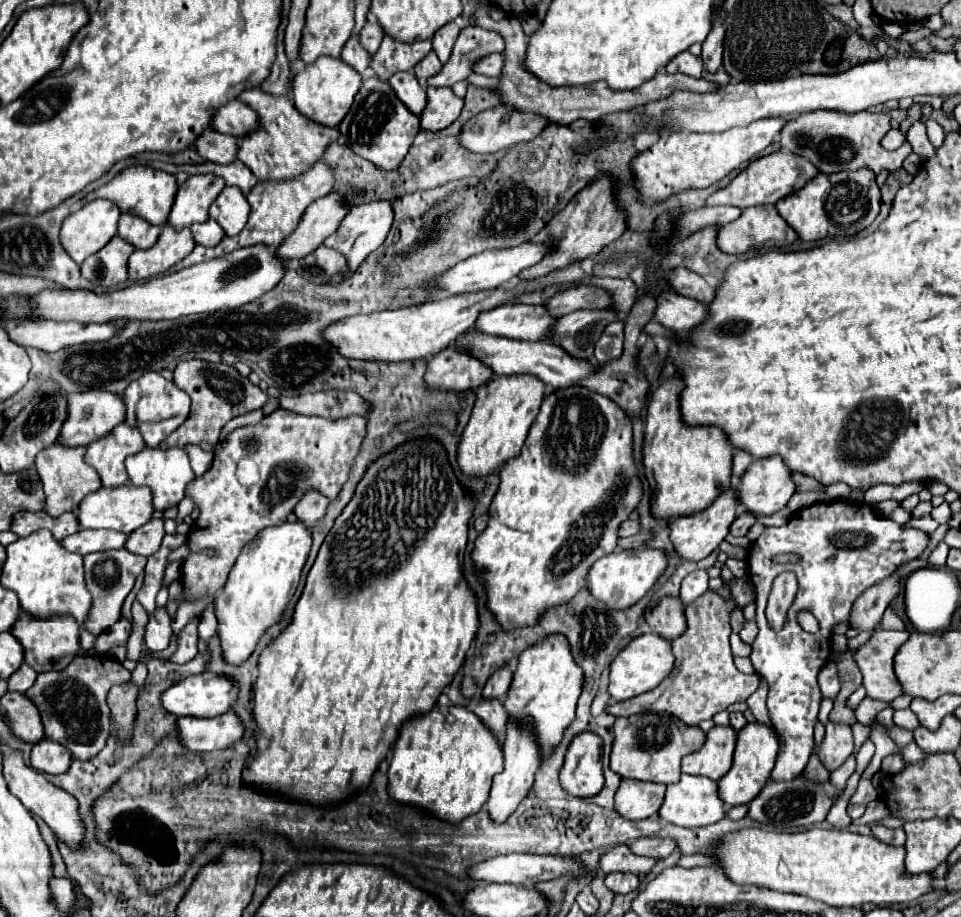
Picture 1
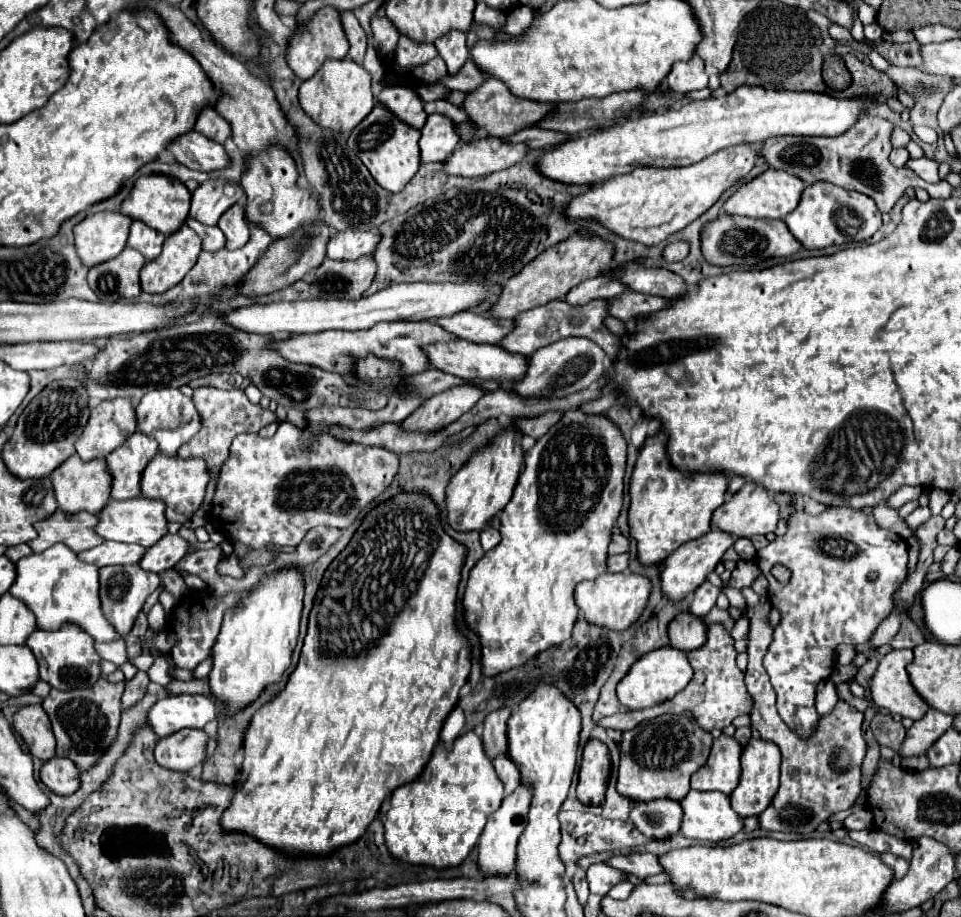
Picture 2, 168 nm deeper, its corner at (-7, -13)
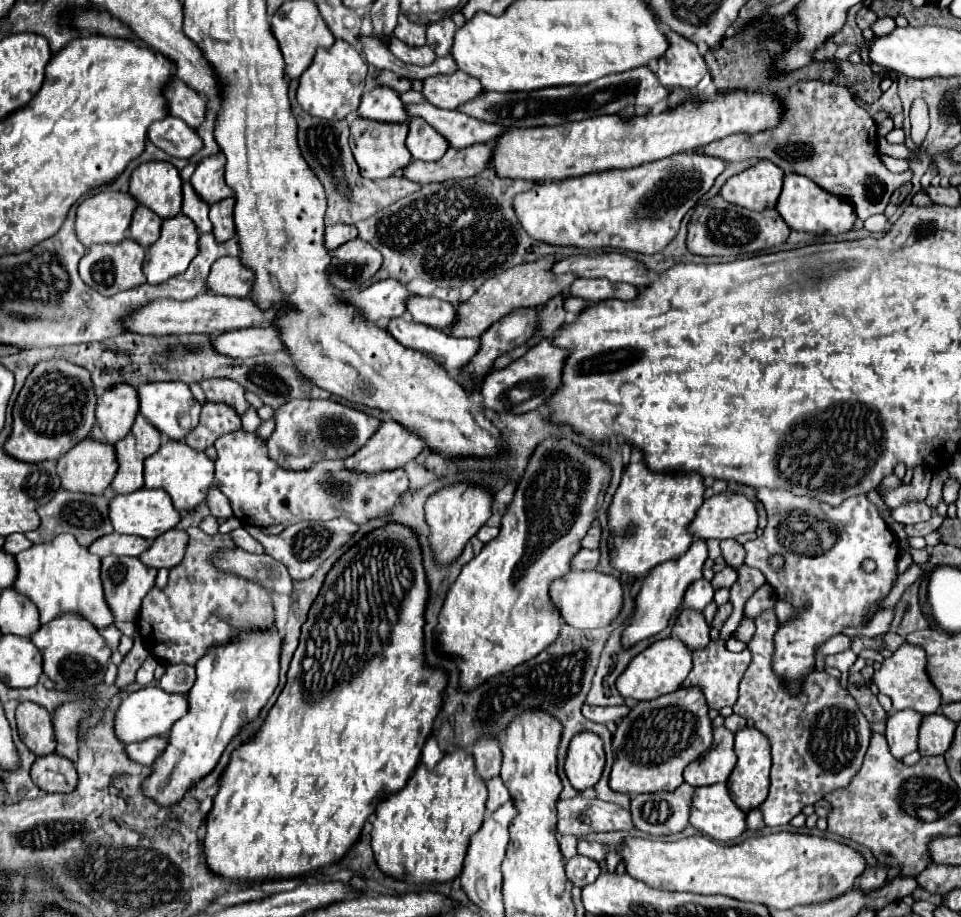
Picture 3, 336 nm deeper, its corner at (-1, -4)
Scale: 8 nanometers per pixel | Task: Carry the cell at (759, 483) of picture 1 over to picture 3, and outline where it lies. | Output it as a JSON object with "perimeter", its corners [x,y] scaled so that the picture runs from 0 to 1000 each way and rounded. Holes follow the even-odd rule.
{"perimeter":[[[752,537],[736,543],[732,552],[725,556],[725,563],[717,571],[717,580],[721,587],[727,589],[754,589],[754,587],[767,587],[769,582],[775,580],[786,580],[788,578],[788,556],[781,545],[777,545],[773,539],[763,539],[763,537]]]}

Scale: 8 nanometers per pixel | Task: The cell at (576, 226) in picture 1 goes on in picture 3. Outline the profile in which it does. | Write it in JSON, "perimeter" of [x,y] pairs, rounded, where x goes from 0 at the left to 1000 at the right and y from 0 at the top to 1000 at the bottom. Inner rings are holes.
{"perimeter":[[[563,281],[561,286],[540,288],[540,290],[534,290],[532,294],[525,294],[523,299],[517,299],[515,303],[509,303],[501,314],[496,314],[496,318],[488,327],[484,327],[476,334],[471,356],[461,362],[469,364],[469,366],[498,369],[511,353],[515,353],[523,345],[532,342],[534,338],[567,334],[569,327],[590,318],[590,312],[594,312],[594,308],[600,303],[598,299],[584,299],[584,301],[573,299],[575,286],[578,286],[578,281]]]}

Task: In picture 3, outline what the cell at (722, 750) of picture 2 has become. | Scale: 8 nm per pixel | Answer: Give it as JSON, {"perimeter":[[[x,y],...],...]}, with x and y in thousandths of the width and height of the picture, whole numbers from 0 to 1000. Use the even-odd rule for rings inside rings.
{"perimeter":[[[750,792],[742,796],[742,805],[740,818],[713,838],[713,853],[723,859],[757,853],[765,838],[767,824],[763,820],[763,800]]]}

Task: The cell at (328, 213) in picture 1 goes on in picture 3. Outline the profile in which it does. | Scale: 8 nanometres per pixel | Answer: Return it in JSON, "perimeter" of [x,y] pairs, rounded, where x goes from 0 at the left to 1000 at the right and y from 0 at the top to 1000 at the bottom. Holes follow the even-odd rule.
{"perimeter":[[[228,281],[215,301],[215,316],[230,323],[255,325],[261,318],[263,299],[251,290],[249,281]]]}

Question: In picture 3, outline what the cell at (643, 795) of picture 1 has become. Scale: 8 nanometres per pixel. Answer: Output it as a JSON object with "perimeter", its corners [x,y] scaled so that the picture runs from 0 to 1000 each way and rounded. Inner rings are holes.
{"perimeter":[[[709,855],[700,864],[682,864],[659,868],[657,888],[661,903],[673,909],[702,909],[717,899],[719,870],[723,859]]]}

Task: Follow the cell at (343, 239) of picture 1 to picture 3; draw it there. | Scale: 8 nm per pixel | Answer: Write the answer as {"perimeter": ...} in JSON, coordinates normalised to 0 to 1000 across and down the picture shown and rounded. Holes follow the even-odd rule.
{"perimeter":[[[347,244],[338,249],[338,270],[340,273],[349,273],[351,268],[367,262],[371,257],[371,249],[369,246],[361,246],[361,244]]]}

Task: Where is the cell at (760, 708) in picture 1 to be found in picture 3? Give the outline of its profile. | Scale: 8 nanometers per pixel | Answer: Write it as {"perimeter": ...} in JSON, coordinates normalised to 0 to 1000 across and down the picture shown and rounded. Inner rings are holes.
{"perimeter":[[[796,665],[786,674],[786,683],[786,694],[777,702],[784,720],[771,742],[769,763],[763,770],[763,776],[773,783],[784,783],[786,794],[800,805],[804,824],[802,862],[790,883],[796,890],[796,899],[809,903],[821,899],[836,879],[848,877],[856,870],[856,866],[886,853],[898,833],[908,796],[892,766],[875,748],[875,742],[861,733],[842,733],[836,739],[831,757],[821,757],[815,750],[813,739],[802,728],[802,715],[806,709],[804,689],[811,687],[806,667]]]}

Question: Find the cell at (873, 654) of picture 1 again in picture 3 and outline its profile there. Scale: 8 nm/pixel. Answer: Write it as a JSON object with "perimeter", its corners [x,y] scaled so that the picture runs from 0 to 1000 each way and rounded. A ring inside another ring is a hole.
{"perimeter":[[[942,702],[938,704],[927,718],[923,718],[917,728],[908,735],[908,744],[913,746],[915,755],[923,757],[929,763],[931,774],[942,774],[948,772],[960,781],[973,779],[975,772],[979,770],[979,757],[971,748],[969,739],[965,737],[965,715],[956,704]]]}

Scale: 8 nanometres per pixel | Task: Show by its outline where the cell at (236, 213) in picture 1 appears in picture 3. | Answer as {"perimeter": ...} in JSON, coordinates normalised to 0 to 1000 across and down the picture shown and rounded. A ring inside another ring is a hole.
{"perimeter":[[[234,216],[234,218],[228,218],[220,225],[217,238],[222,242],[222,257],[226,264],[236,264],[245,257],[242,225],[245,225],[245,216]]]}

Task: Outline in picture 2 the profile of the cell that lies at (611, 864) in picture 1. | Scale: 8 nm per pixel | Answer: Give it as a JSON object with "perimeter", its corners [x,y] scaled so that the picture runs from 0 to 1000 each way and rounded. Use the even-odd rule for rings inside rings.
{"perimeter":[[[619,941],[611,948],[611,961],[613,961],[615,974],[632,976],[638,965],[652,961],[652,952],[646,948],[640,948],[632,941]]]}

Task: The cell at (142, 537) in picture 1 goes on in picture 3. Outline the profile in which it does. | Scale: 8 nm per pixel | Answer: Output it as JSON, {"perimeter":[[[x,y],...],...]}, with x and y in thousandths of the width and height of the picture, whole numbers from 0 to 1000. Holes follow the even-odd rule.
{"perimeter":[[[176,578],[174,582],[168,582],[165,587],[159,589],[157,600],[153,600],[153,604],[147,604],[147,613],[155,619],[182,619],[184,615],[188,615],[190,606],[193,606],[193,598],[195,598],[197,585],[190,578]]]}

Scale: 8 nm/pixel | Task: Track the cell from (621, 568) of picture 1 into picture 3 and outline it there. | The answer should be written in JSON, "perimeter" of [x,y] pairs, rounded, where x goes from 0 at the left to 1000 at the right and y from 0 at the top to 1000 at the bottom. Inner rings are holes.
{"perimeter":[[[594,622],[594,626],[588,626],[573,635],[571,648],[573,648],[573,656],[580,663],[584,676],[605,687],[632,683],[646,667],[646,659],[648,659],[648,641],[644,632],[632,626],[625,626],[621,622],[615,622],[615,624]]]}

